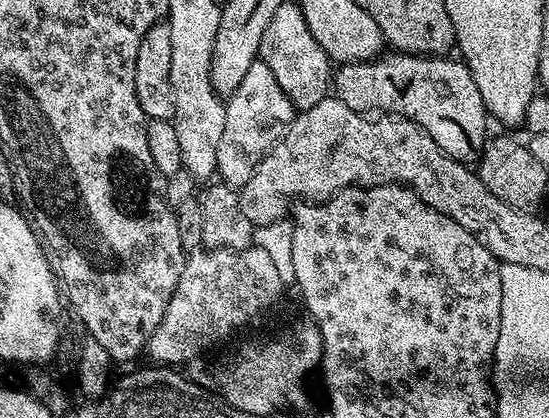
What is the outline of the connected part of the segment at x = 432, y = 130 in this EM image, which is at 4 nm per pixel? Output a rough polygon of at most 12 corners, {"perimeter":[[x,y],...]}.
{"perimeter":[[386,52],[348,62],[348,108],[414,122],[474,164],[486,105],[466,63]]}

